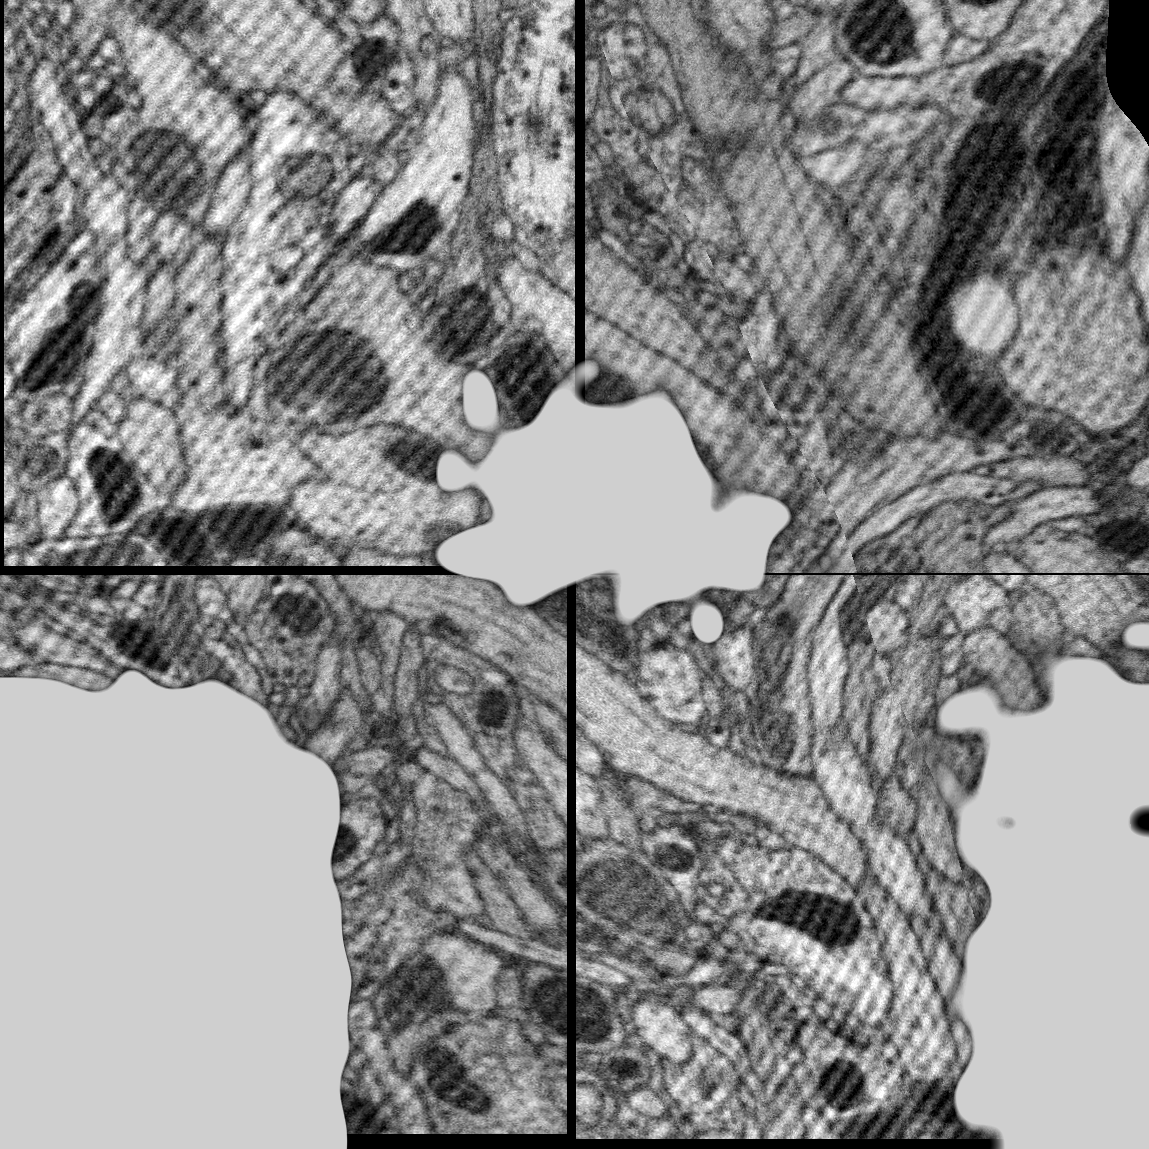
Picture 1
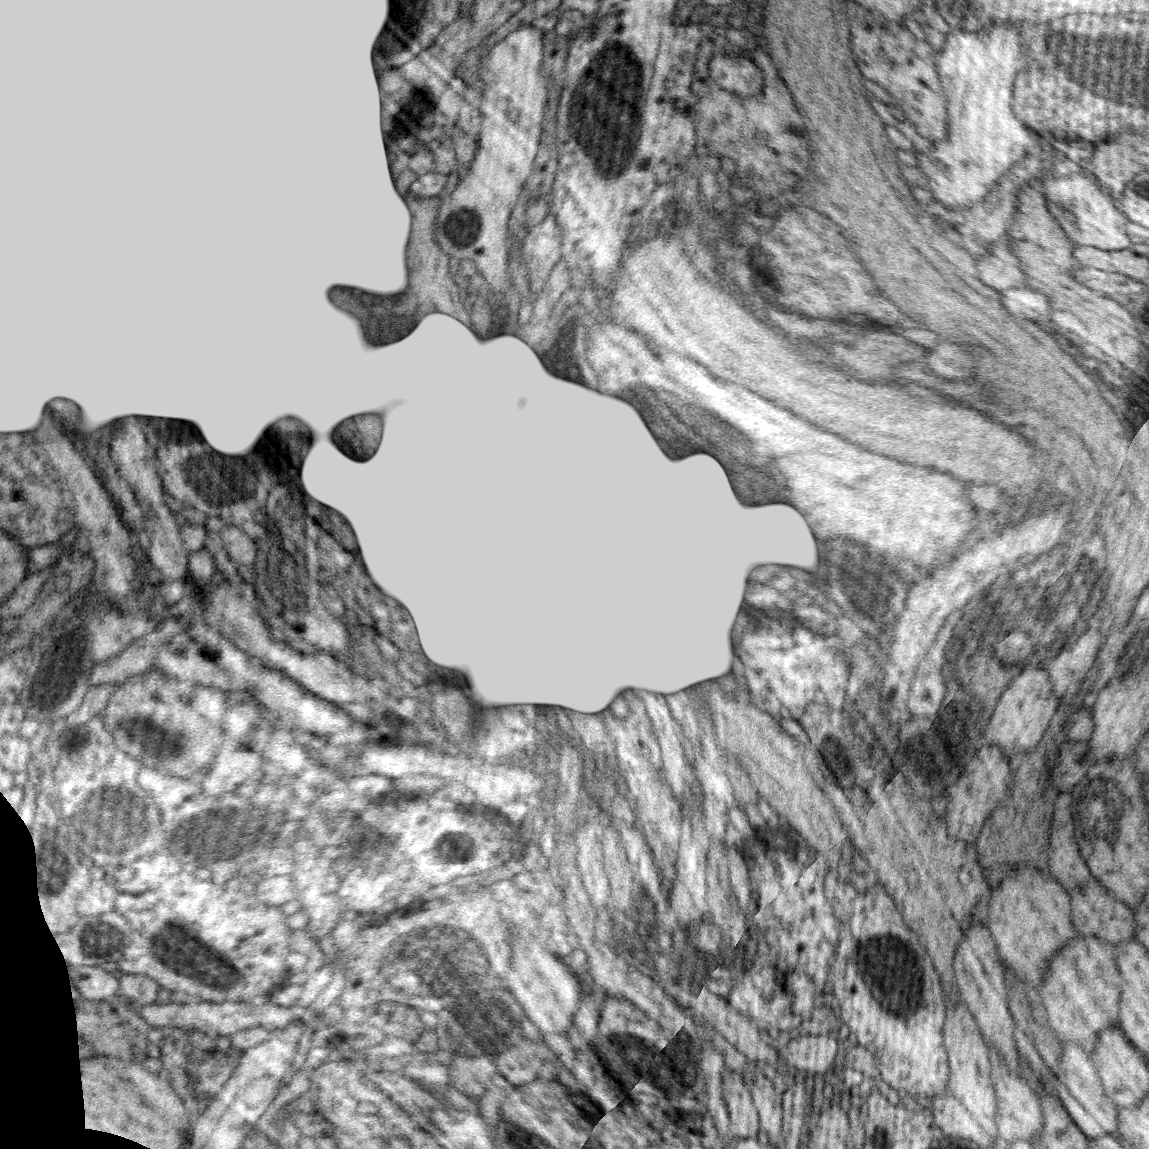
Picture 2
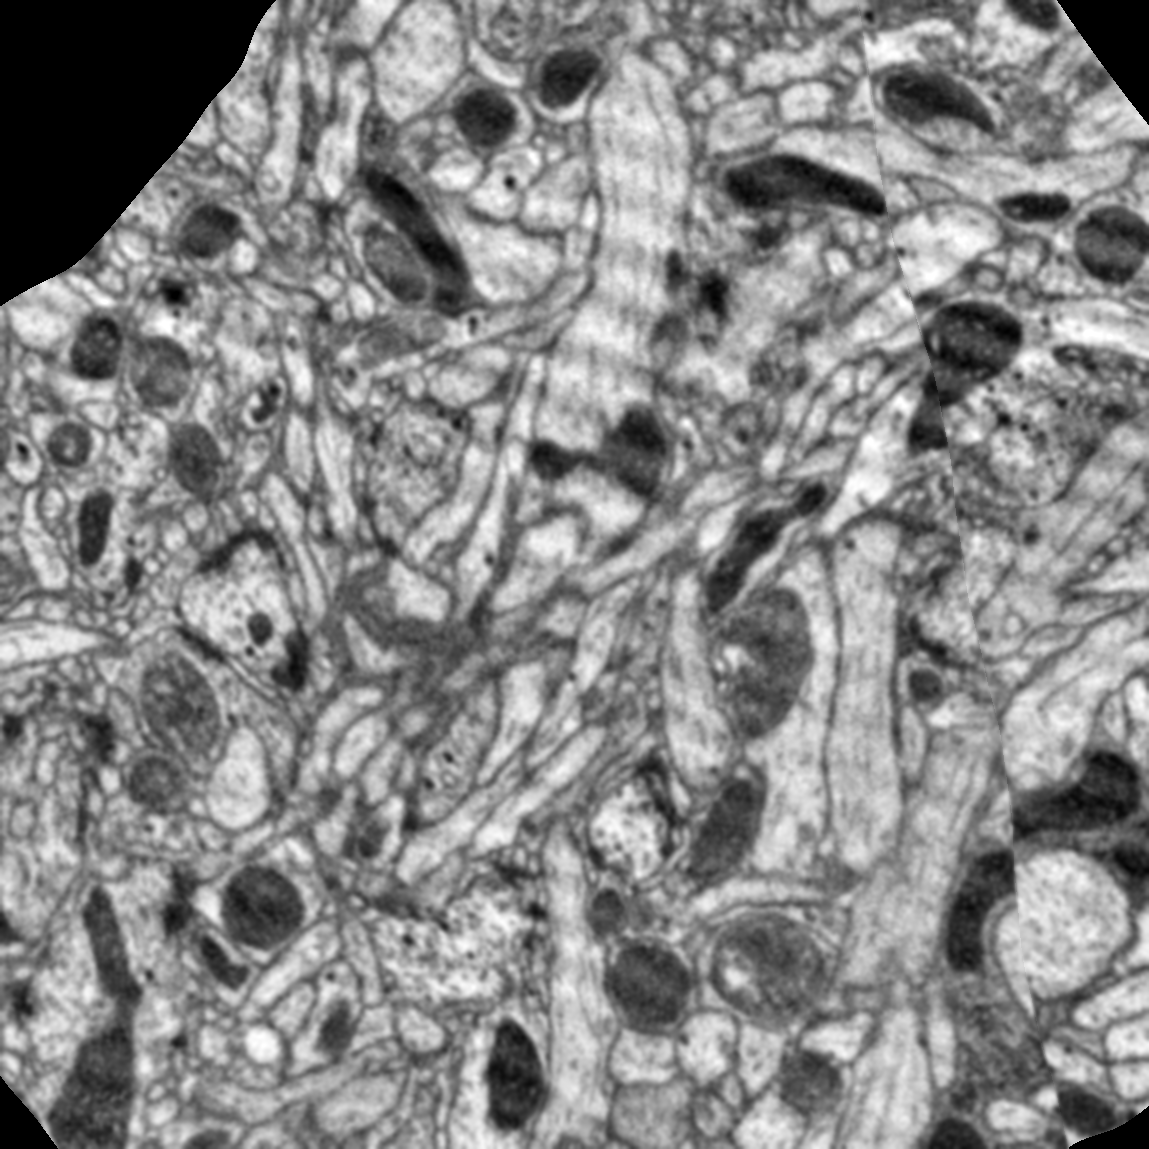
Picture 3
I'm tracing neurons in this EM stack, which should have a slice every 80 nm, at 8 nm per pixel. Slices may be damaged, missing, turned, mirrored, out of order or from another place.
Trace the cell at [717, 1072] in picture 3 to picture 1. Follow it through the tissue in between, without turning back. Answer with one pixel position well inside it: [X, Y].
[884, 629]

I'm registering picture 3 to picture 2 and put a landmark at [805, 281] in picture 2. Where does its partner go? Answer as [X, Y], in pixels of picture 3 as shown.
[949, 611]

